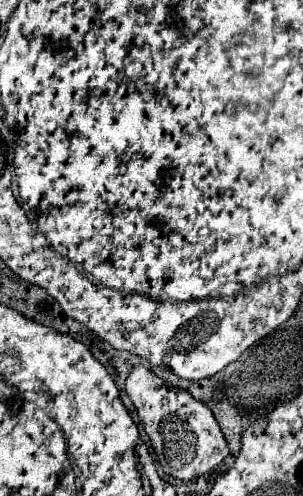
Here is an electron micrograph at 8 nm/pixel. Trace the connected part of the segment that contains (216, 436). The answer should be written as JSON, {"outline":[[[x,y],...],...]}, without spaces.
{"outline":[[[134,366],[126,378],[126,392],[134,402],[142,424],[152,426],[152,436],[148,438],[166,474],[180,480],[194,480],[206,472],[212,472],[228,456],[228,444],[214,414],[186,390],[176,388],[174,392],[174,388],[170,388],[154,372],[144,366]]]}

